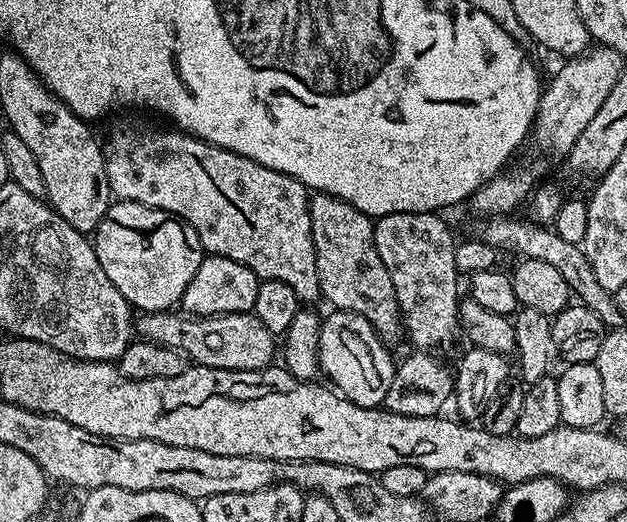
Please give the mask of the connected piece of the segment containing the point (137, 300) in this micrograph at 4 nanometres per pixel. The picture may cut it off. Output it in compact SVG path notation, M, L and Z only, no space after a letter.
M126 200L110 203L105 217L99 221L92 233L91 243L99 258L99 266L103 266L103 274L111 278L115 290L123 294L125 301L142 313L167 312L180 305L183 290L187 290L187 282L195 278L195 270L199 270L203 259L199 234L195 234L192 226L184 224L175 216L168 216L163 210Z

